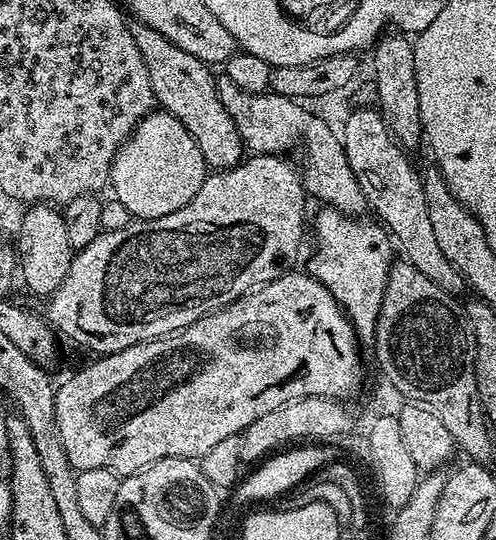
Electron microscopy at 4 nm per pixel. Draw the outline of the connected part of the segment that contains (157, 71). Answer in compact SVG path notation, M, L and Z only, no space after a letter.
M137 22L132 29L135 46L139 46L139 54L143 54L143 66L147 66L154 101L176 120L183 122L191 138L195 138L206 165L213 170L224 170L242 163L243 145L239 130L235 130L231 114L227 114L227 110L223 110L223 102L219 102L214 69L195 58L195 54L179 50L179 46L163 38L163 34L151 26Z

